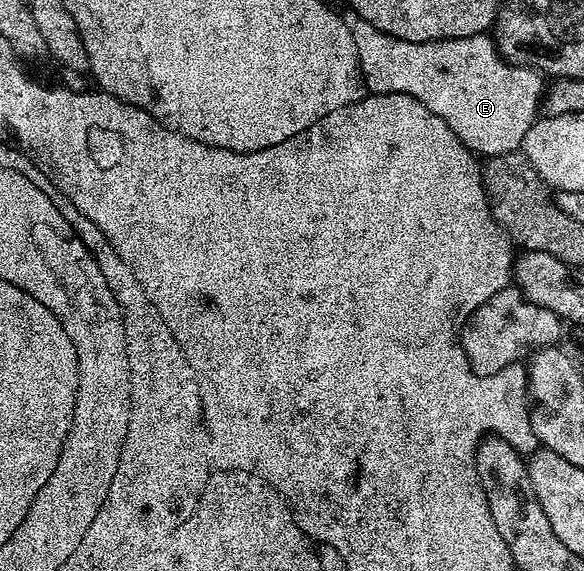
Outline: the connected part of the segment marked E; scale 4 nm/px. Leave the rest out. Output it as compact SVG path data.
M361 22L353 25L352 33L367 93L412 98L444 121L452 134L479 157L517 153L528 130L539 119L544 104L543 77L525 66L507 64L489 35L411 46L391 42Z

